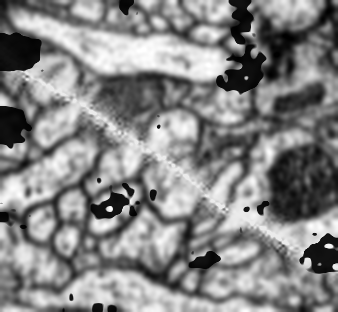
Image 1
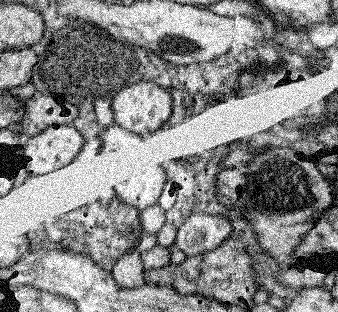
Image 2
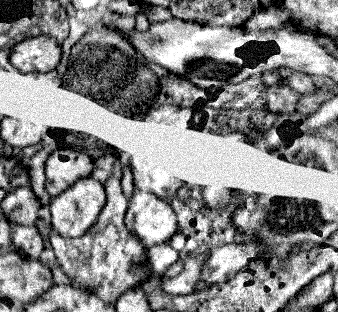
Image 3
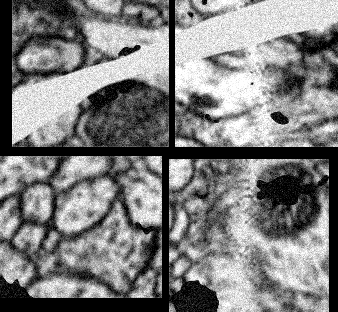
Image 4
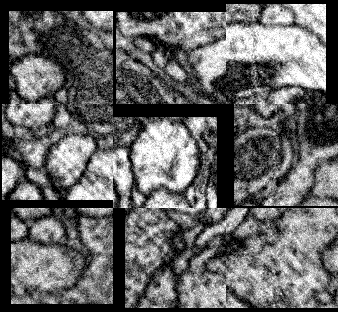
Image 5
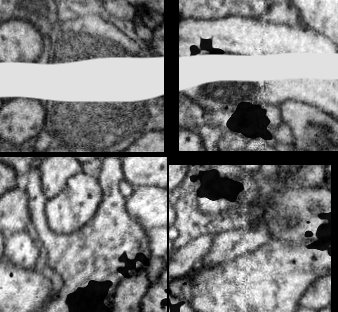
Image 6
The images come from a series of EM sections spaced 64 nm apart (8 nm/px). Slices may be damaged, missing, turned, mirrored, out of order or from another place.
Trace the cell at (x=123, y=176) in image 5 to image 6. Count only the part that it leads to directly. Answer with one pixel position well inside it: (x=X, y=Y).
(x=113, y=246)

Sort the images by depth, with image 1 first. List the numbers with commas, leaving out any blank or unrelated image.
1, 4, 2, 3, 6, 5

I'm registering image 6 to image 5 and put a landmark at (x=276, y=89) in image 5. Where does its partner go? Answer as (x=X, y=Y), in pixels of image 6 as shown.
(x=283, y=106)

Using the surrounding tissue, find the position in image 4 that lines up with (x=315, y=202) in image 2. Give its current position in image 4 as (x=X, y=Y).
(x=321, y=208)

